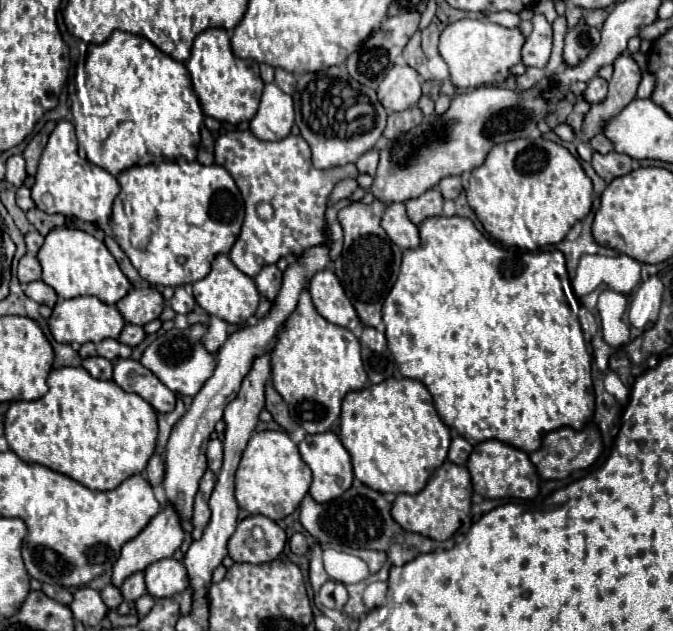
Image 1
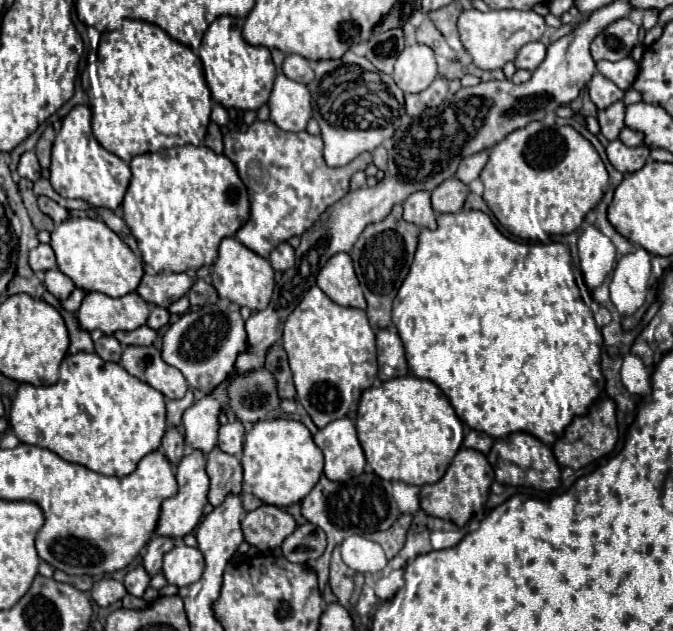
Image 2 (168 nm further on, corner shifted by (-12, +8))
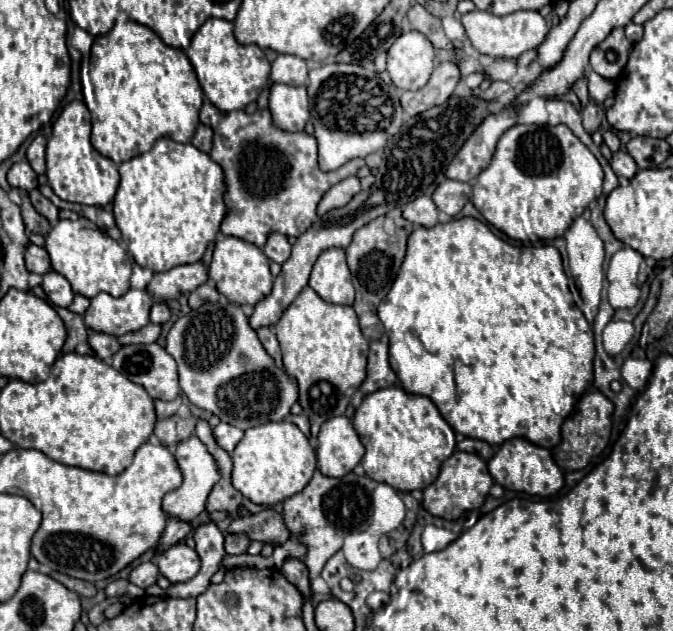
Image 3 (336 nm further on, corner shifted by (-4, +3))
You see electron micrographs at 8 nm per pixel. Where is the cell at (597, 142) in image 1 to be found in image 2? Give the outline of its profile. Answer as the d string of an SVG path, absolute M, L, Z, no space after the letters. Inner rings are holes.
M622 128L622 132L620 132L620 140L626 144L626 146L640 146L642 144L642 134L640 132L636 132L636 130L630 130L630 128Z

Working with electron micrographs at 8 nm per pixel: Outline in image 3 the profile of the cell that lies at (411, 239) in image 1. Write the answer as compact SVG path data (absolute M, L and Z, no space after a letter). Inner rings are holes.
M418 197L416 201L410 201L404 207L404 217L414 223L414 225L422 225L422 227L432 227L438 223L438 207L434 205L432 197Z

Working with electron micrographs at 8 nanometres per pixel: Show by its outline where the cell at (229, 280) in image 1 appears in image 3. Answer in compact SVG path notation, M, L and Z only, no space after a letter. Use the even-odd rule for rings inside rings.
M218 235L214 257L210 263L210 281L224 297L228 297L228 301L240 303L240 305L246 305L246 303L256 305L260 299L264 299L270 293L274 277L270 275L270 269L268 269L268 257L260 247L240 237Z

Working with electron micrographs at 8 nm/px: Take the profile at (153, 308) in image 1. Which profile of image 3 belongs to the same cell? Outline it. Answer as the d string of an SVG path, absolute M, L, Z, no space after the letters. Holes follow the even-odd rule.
M196 261L190 265L178 265L170 271L154 273L148 291L160 301L178 299L180 295L190 293L198 285L206 283L206 279L208 279L208 267L204 265L204 261Z

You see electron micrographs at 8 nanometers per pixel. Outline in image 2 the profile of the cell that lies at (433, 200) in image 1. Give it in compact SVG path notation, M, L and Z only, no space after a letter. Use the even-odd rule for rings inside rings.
M450 178L450 180L444 180L438 188L434 188L430 196L432 196L432 208L436 214L460 212L468 196L468 186L462 184L458 178Z

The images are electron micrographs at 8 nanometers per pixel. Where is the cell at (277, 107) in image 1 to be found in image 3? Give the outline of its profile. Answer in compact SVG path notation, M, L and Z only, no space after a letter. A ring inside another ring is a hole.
M274 83L270 93L270 113L274 123L286 131L302 131L310 119L310 105L306 87Z

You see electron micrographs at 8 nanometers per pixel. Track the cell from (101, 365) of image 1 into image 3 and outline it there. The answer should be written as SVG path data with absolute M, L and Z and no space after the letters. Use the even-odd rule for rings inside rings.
M98 331L90 333L88 343L90 343L90 347L96 351L96 355L98 355L98 357L102 357L102 359L112 357L112 355L122 347L122 345L118 343L118 337L116 337L116 335L98 333Z

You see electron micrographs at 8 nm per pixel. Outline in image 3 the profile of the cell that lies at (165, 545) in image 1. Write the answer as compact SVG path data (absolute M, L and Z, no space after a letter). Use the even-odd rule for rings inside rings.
M192 435L190 439L186 441L180 441L176 445L176 453L174 453L182 473L184 473L184 481L178 489L170 491L166 497L164 497L164 511L170 515L170 517L180 517L182 521L192 521L194 517L198 517L204 507L206 507L206 499L208 499L208 493L212 491L212 487L216 485L216 481L220 479L220 471L218 471L218 465L216 465L216 459L208 453L206 445L196 437Z

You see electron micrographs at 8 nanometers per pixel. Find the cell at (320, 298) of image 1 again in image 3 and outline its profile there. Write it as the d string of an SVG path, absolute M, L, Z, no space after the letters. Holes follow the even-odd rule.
M330 247L320 253L310 273L312 289L328 303L352 305L354 303L354 287L350 279L350 269L346 265L344 249Z

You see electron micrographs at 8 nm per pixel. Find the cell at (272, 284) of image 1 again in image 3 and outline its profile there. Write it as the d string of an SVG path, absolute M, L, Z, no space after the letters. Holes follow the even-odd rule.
M270 233L264 245L264 253L268 255L268 259L282 265L290 257L290 243L282 233Z

